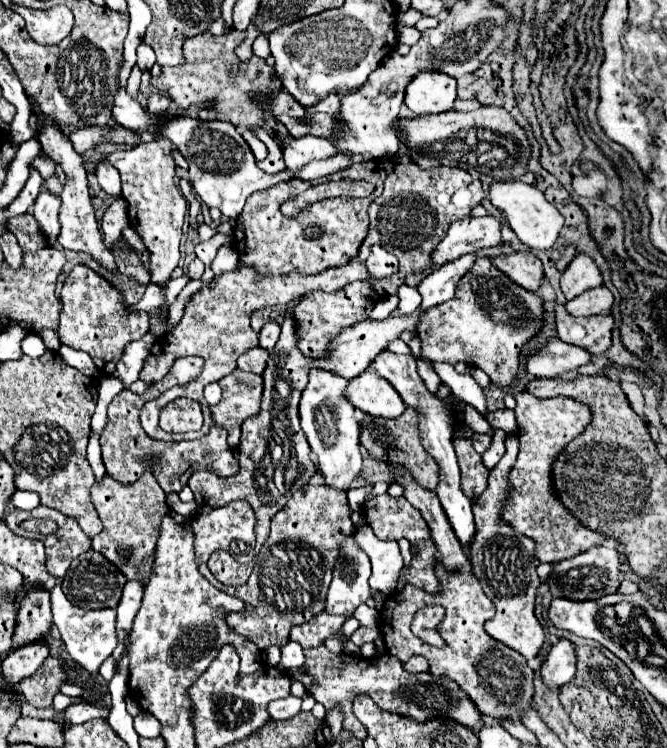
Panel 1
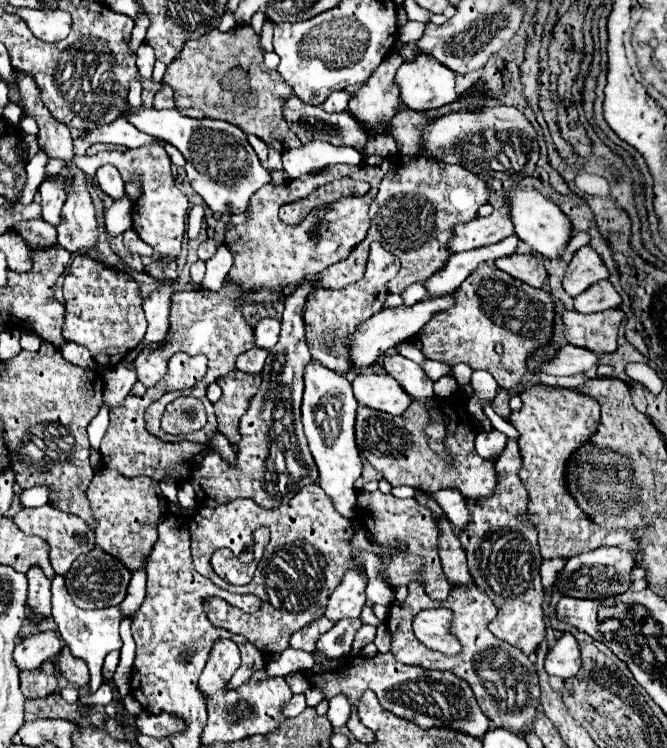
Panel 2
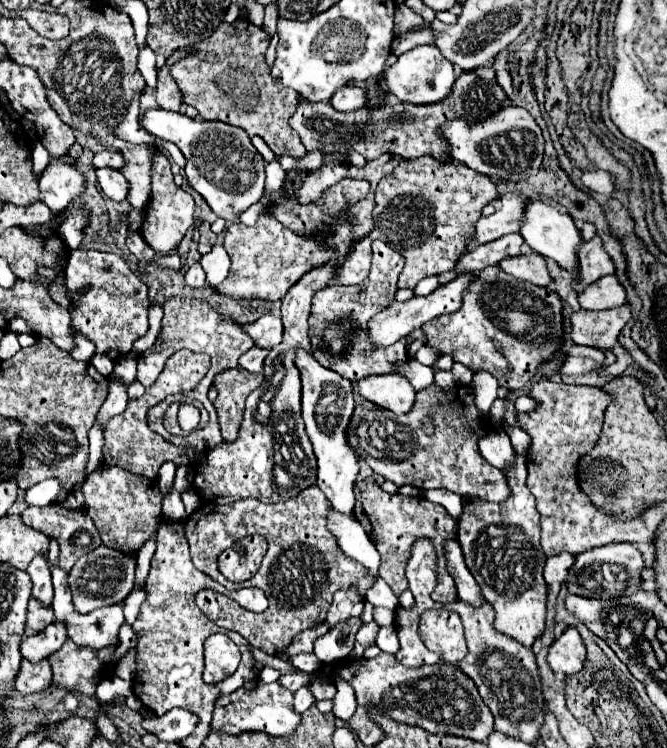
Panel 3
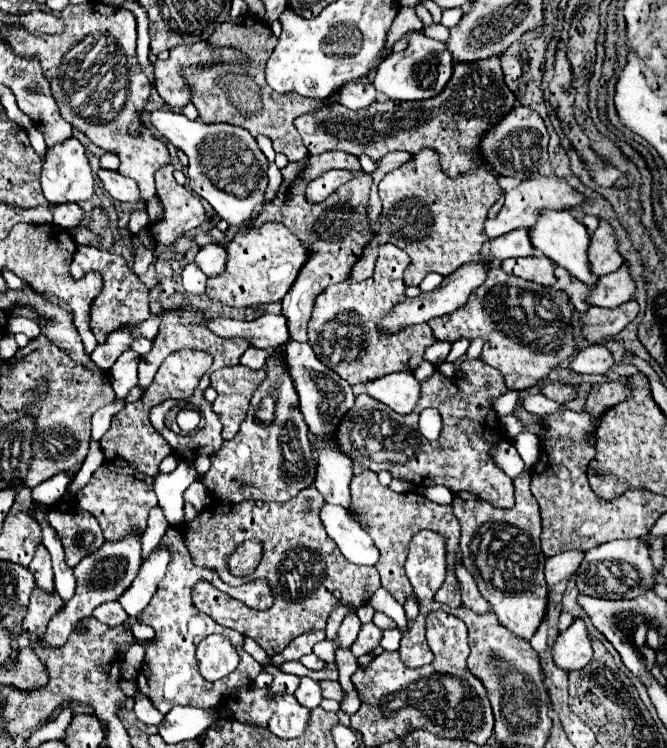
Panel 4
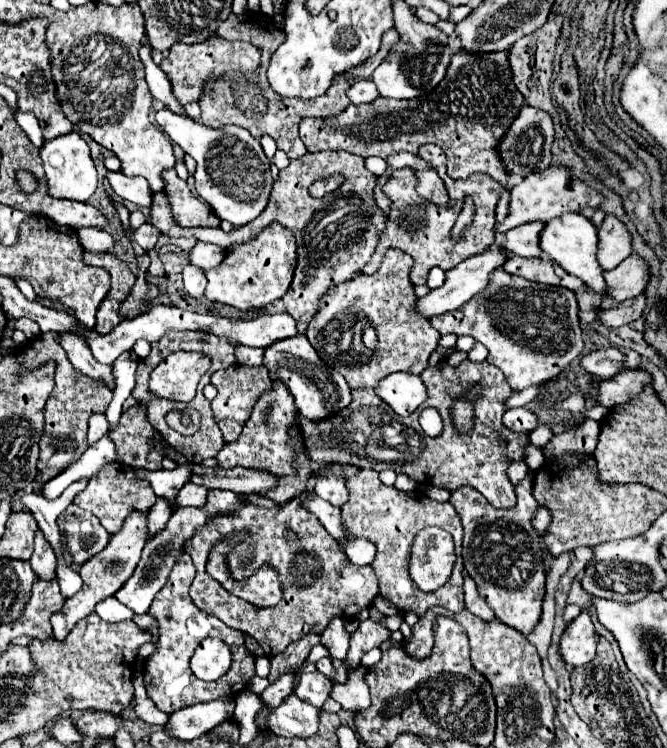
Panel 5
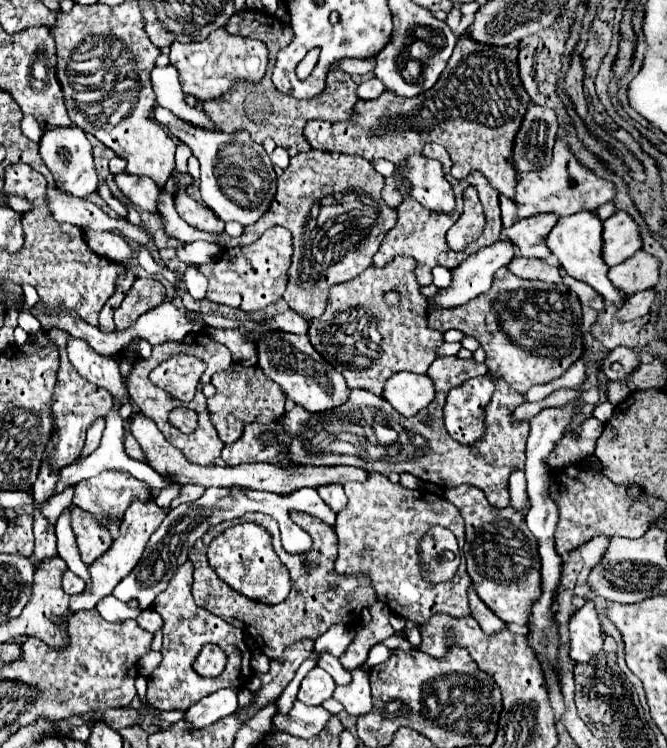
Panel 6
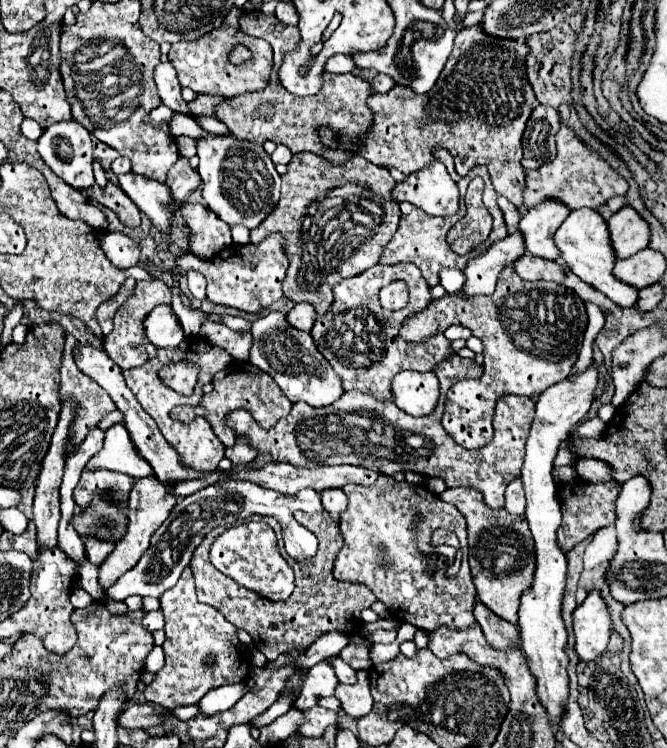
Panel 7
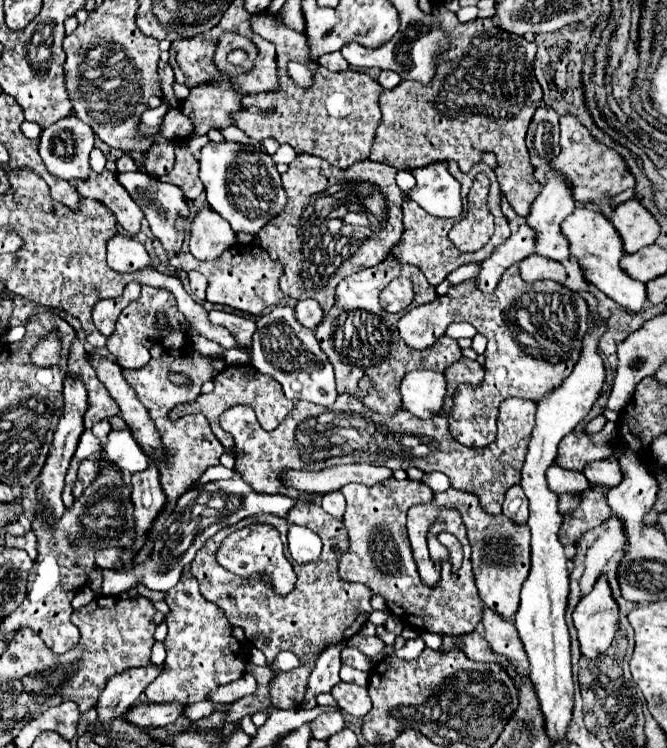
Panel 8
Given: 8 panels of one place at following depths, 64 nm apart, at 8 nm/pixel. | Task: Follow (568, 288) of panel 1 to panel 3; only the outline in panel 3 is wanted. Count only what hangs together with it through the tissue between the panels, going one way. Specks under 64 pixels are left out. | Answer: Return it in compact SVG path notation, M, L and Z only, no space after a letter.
M594 236L590 242L582 244L578 256L580 256L580 276L576 276L572 290L582 292L586 286L600 280L602 276L614 274L614 264L608 258L608 254L604 252L602 240L598 236Z

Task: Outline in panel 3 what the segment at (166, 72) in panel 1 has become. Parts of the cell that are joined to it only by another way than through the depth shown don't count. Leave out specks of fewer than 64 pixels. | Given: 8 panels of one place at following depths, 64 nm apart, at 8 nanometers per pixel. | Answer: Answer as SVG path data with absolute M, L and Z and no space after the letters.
M238 18L234 24L222 22L210 38L192 46L194 54L184 56L174 68L170 68L170 76L182 92L182 102L194 106L204 120L220 120L240 126L248 136L256 134L264 138L270 150L278 156L302 156L304 144L288 124L300 96L296 90L286 88L272 78L270 68L264 62L268 44L270 40L264 30L254 26L248 18Z

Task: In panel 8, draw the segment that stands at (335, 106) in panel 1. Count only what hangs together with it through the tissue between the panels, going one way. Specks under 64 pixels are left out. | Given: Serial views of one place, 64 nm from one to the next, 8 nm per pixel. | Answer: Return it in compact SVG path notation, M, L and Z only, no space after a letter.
M386 70L386 72L380 72L378 82L380 82L380 86L382 86L384 90L392 90L392 88L396 88L396 86L400 84L400 76L398 76L396 72Z

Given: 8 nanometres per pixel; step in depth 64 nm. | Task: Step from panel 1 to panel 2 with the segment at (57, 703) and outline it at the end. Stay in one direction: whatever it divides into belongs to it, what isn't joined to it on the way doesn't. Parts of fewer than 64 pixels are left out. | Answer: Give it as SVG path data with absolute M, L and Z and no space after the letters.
M103 682L100 688L92 695L80 695L79 700L82 704L88 705L107 705L113 699L114 686L111 683Z

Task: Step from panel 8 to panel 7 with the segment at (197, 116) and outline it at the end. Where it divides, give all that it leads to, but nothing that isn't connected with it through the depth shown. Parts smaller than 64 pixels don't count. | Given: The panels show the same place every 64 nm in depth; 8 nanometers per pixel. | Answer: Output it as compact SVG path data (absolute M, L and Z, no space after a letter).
M198 94L194 98L194 102L190 102L190 112L192 114L208 114L208 116L214 116L214 108L224 102L224 98L220 96L206 96L206 94Z

